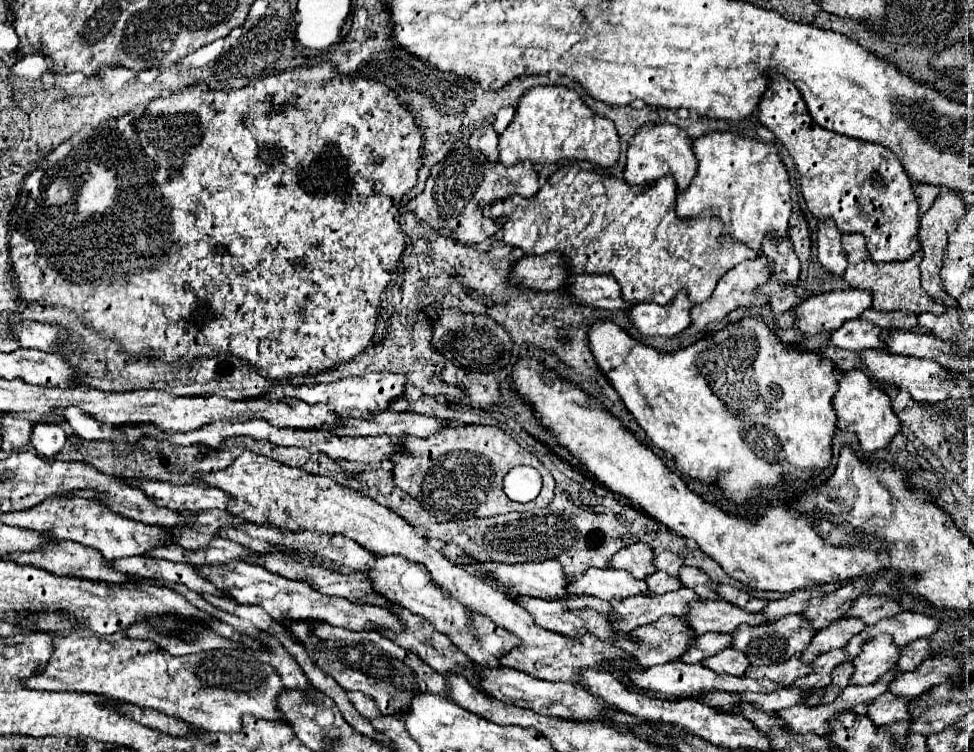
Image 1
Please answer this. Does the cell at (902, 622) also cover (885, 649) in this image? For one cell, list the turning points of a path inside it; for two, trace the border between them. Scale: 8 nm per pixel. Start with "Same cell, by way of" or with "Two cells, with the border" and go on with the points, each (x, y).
Two cells, with the border (853, 662), (857, 655), (859, 655), (861, 647), (867, 641), (879, 635), (890, 635), (893, 638), (893, 643), (900, 648)

